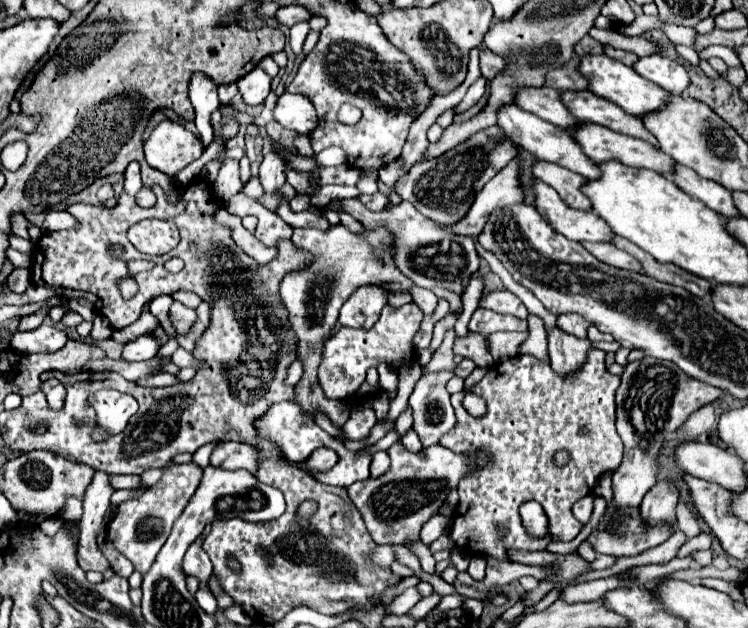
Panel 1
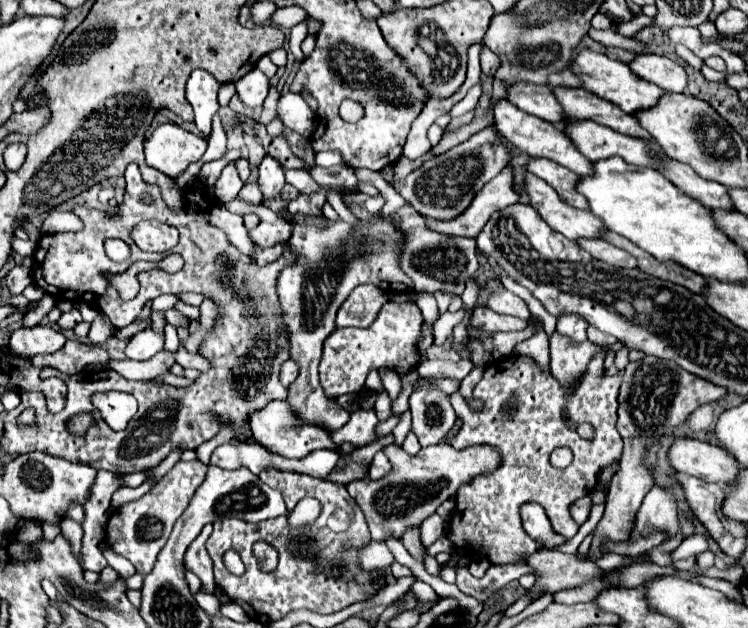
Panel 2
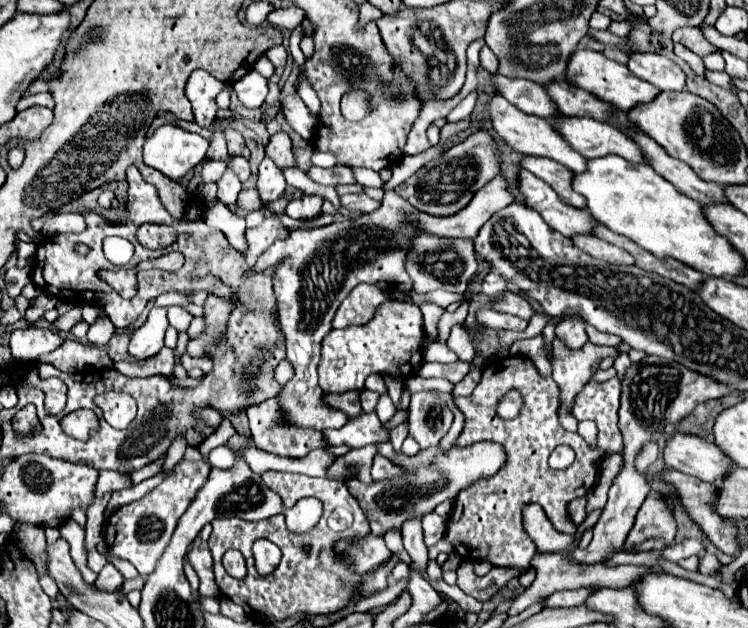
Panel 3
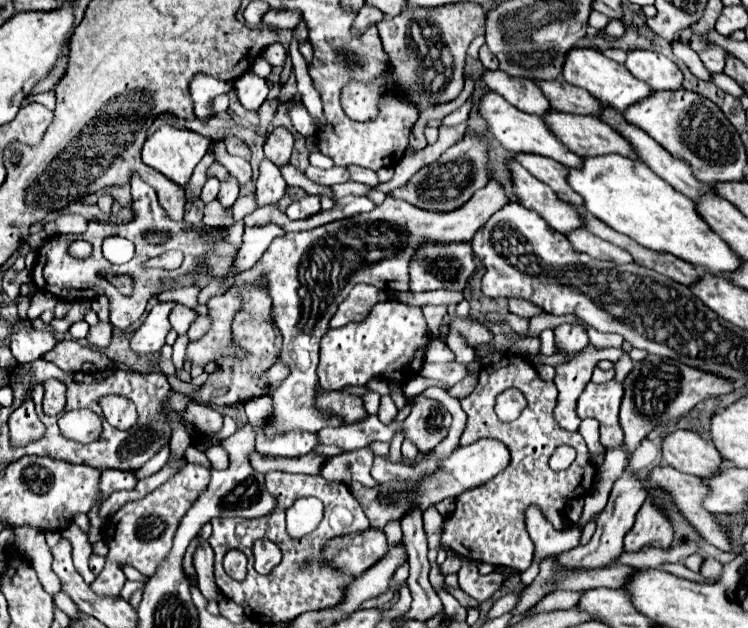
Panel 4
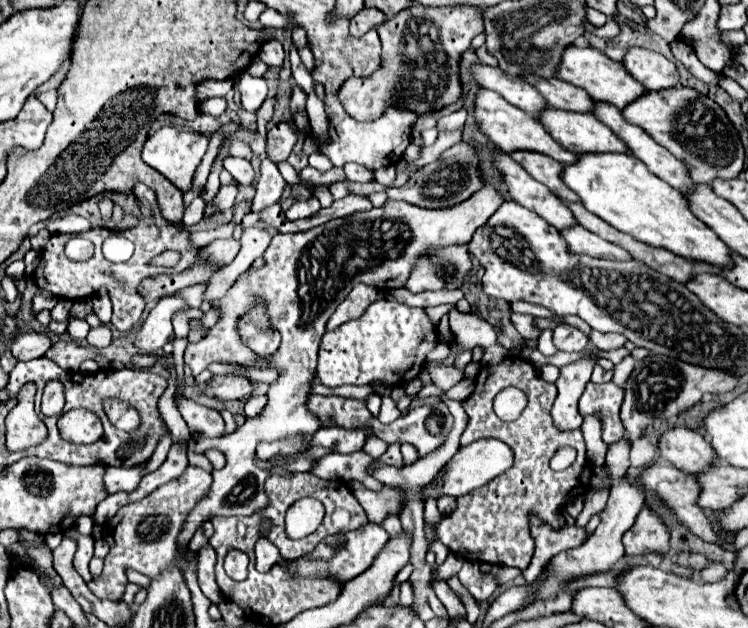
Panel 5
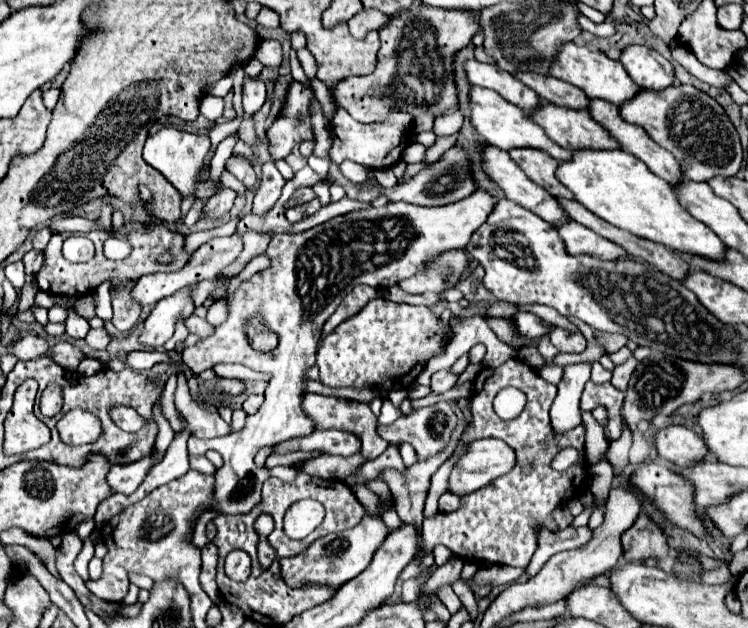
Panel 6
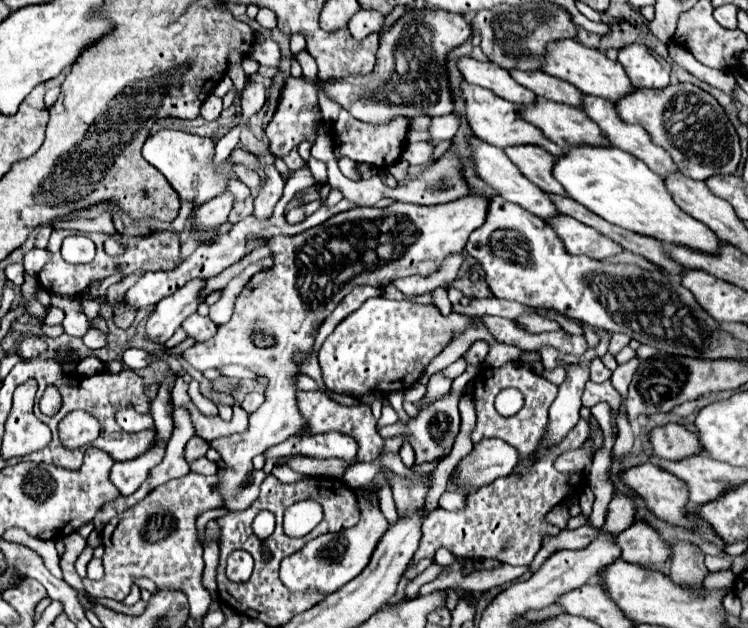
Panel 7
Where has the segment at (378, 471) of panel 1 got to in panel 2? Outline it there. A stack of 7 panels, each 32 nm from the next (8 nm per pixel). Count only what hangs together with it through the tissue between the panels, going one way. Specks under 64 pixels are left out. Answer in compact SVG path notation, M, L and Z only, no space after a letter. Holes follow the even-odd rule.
M378 452L370 464L370 478L378 480L380 476L386 476L390 472L390 461L384 452Z

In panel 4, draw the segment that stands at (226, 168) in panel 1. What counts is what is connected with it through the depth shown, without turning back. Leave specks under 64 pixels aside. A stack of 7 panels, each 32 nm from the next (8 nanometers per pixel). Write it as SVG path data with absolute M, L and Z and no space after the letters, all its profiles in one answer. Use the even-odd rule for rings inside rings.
M228 174L228 178L220 182L218 200L222 202L224 208L232 208L232 204L234 204L236 198L238 198L238 194L240 194L240 182L238 182L232 174Z

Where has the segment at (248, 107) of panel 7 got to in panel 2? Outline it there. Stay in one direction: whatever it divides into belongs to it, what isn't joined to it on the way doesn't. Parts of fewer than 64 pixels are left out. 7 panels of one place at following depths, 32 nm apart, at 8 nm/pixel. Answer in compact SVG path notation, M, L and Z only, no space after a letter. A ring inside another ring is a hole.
M254 68L252 72L248 72L248 76L242 76L236 82L236 90L240 100L254 108L254 106L262 106L264 98L268 96L270 90L270 78L266 74L262 74L258 68Z

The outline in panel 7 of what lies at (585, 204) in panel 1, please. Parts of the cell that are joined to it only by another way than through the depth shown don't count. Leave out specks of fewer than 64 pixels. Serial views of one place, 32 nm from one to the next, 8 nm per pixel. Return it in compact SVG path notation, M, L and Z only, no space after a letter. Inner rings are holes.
M512 146L512 148L504 148L504 152L520 168L520 172L524 172L524 176L528 176L528 180L532 180L544 192L568 196L562 184L556 178L552 178L552 168L556 164L556 158L544 152L544 148Z

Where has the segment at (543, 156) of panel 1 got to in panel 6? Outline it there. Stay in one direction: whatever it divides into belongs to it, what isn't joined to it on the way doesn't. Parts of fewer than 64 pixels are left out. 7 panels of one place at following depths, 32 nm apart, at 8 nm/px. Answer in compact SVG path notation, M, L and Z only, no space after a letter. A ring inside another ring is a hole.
M474 86L472 88L472 94L470 94L470 100L472 100L472 124L474 128L478 130L480 136L486 138L488 144L500 148L500 150L512 150L512 148L536 148L536 150L542 150L546 154L550 154L552 158L556 158L558 162L566 162L566 160L572 160L572 152L560 148L556 142L552 142L546 132L520 108L516 108L514 104L506 102L500 94L496 94L494 90L488 90L488 88L480 88L480 86Z

